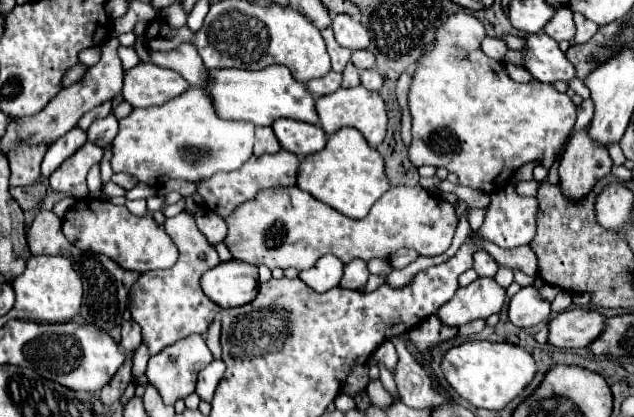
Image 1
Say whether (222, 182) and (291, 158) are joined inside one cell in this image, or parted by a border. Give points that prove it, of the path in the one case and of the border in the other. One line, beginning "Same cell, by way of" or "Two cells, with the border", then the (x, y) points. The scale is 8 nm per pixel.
Same cell, by way of (256, 169)

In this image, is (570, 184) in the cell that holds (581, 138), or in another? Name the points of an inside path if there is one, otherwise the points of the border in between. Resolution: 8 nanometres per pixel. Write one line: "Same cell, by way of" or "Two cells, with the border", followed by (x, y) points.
Same cell, by way of (569, 170)

